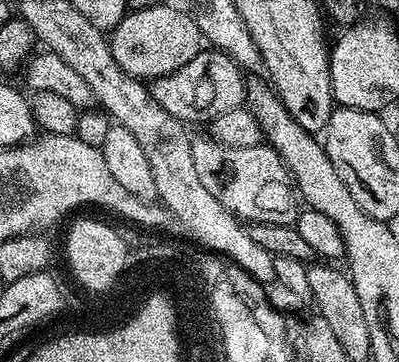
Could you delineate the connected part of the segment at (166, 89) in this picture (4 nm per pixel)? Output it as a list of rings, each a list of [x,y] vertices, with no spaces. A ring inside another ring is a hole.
[[[210,48],[198,53],[179,70],[153,79],[149,92],[156,100],[156,104],[164,108],[164,112],[176,116],[184,124],[191,124],[190,122],[209,124],[216,116],[232,112],[232,108],[245,103],[246,78],[242,67],[236,65],[227,54]]]

